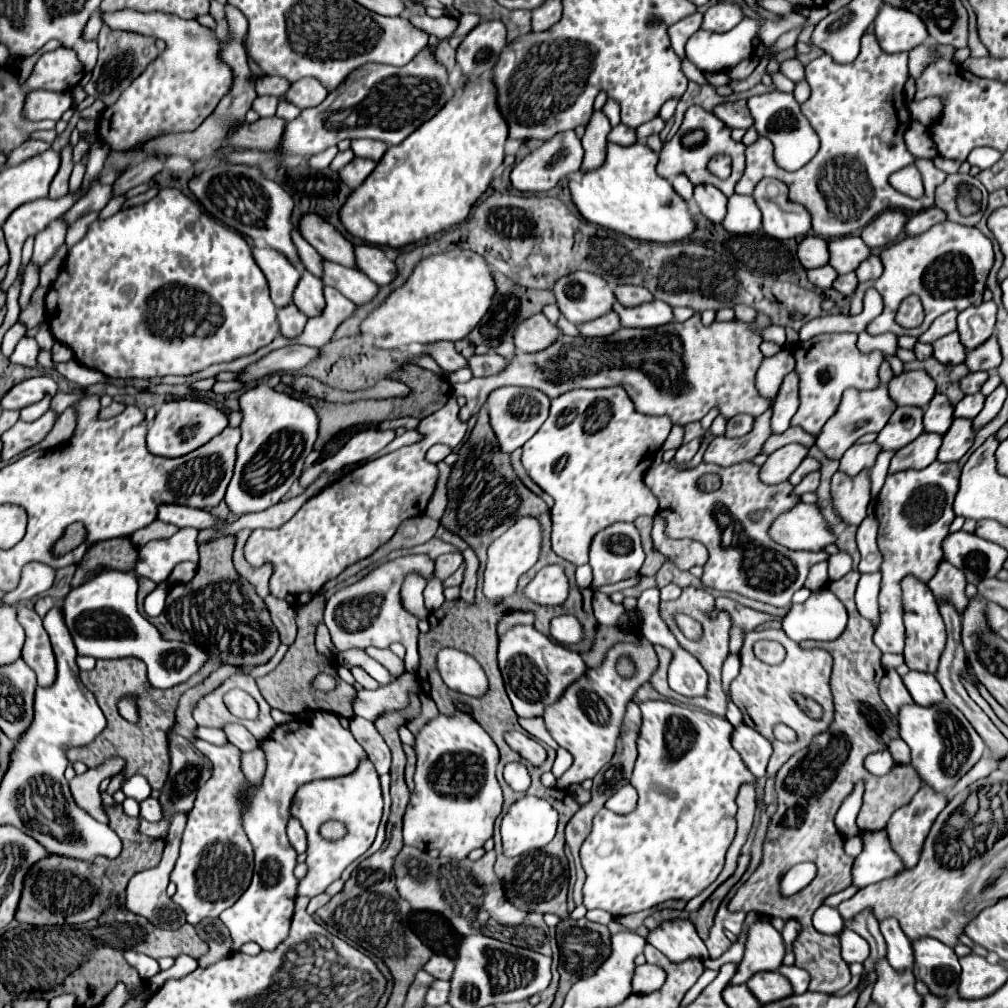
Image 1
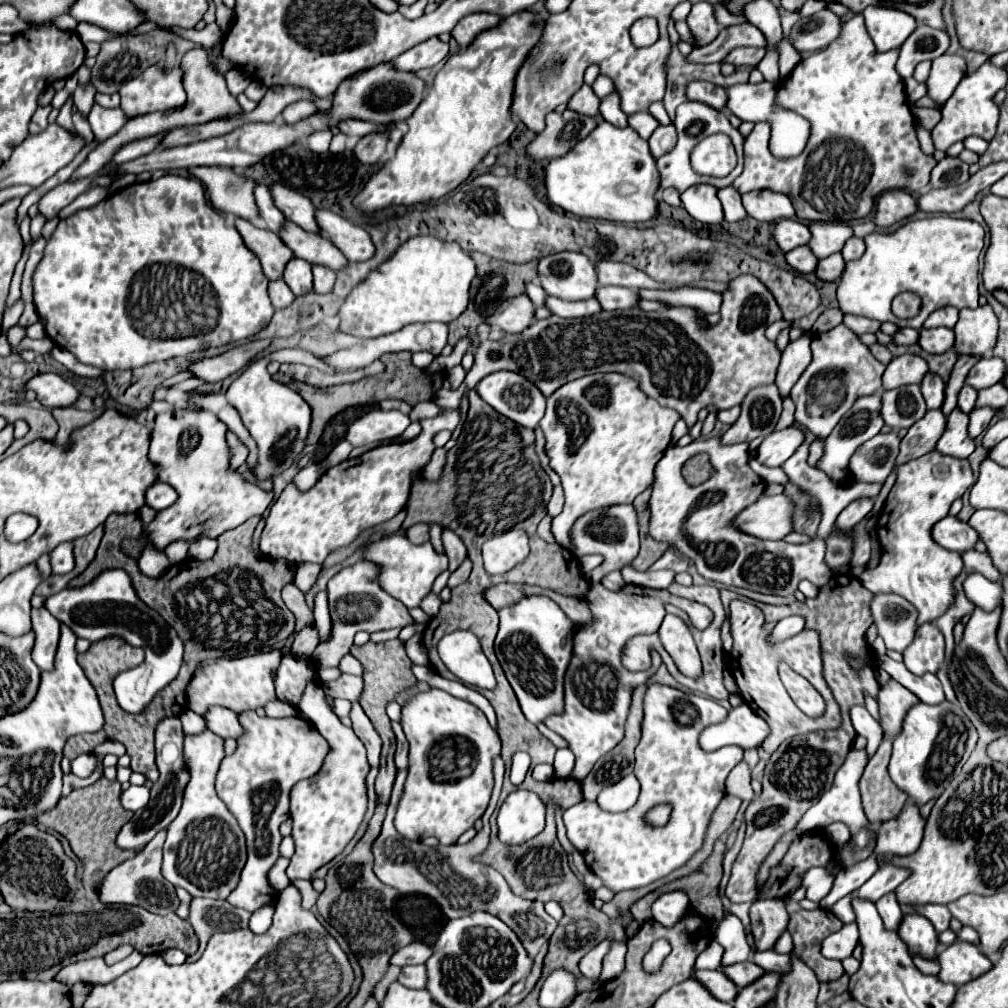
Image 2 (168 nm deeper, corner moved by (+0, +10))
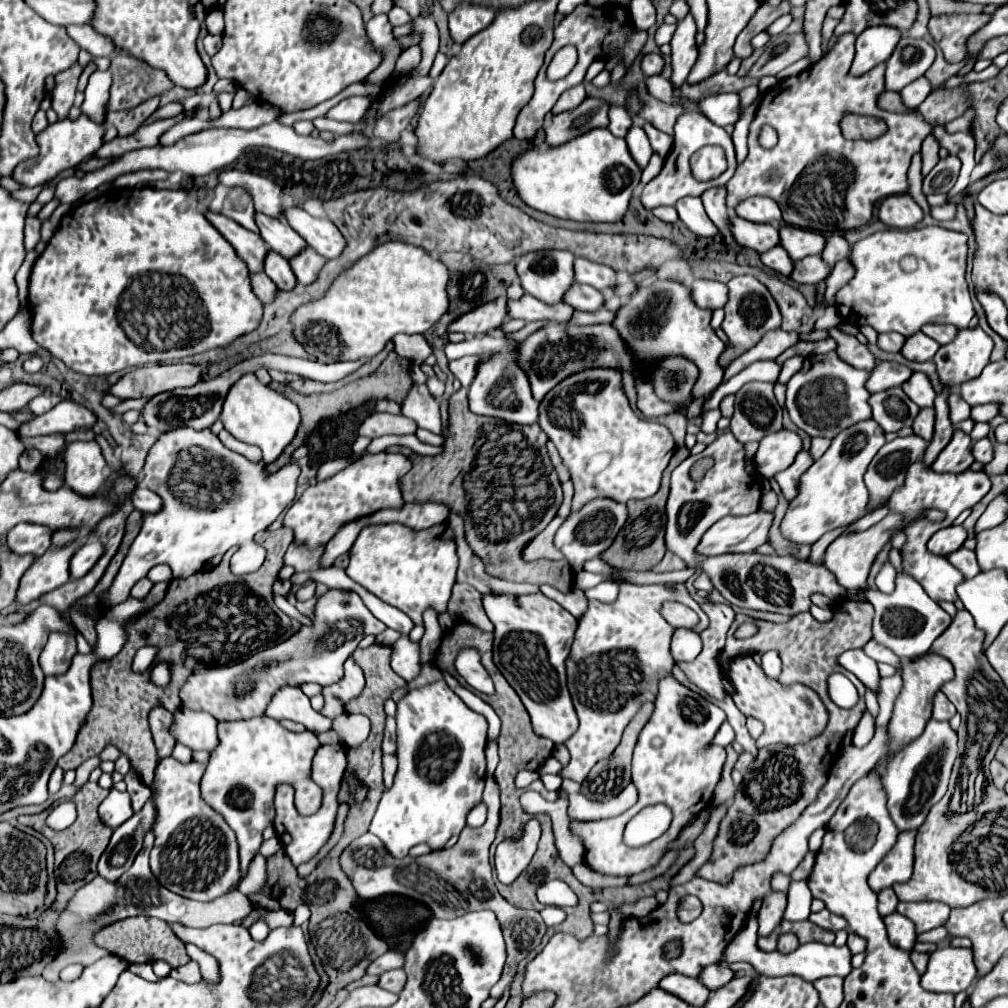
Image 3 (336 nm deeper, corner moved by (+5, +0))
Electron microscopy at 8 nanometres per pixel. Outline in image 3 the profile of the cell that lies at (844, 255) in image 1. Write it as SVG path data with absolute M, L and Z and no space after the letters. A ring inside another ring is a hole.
M783 224L779 228L779 238L781 238L779 244L787 250L791 260L801 260L811 254L821 254L825 246L825 238L821 234L811 230L801 230L789 224Z

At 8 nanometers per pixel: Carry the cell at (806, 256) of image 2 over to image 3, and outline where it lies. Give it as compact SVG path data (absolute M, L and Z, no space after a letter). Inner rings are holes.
M775 246L773 250L759 254L759 258L767 268L771 268L771 270L783 274L783 276L789 276L791 270L793 270L793 260L789 258L789 254L781 246Z

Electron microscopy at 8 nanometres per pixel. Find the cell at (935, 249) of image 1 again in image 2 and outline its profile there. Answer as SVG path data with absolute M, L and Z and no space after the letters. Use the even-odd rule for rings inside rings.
M932 216L912 220L894 234L868 234L864 242L864 256L846 264L838 284L838 302L844 314L866 316L878 322L892 322L894 318L894 324L900 328L920 330L924 320L938 308L978 308L978 258L984 248L984 228L978 222L954 216ZM906 290L922 298L922 310L914 318L898 320L890 314L890 302Z

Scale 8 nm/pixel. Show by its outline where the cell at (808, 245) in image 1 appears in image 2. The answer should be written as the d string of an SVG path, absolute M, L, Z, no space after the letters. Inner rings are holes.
M780 220L774 226L774 238L784 252L790 252L792 248L808 246L810 230L806 224L798 222L798 220Z

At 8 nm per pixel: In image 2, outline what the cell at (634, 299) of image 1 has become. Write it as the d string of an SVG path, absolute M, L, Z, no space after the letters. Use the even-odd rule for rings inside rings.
M606 260L606 262L596 264L596 270L598 270L600 286L626 286L626 288L634 288L634 290L658 288L658 284L648 274L644 274L642 270L636 270L630 264Z

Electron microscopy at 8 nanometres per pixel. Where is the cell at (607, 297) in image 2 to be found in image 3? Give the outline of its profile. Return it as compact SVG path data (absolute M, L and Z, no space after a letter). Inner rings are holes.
M573 284L569 292L565 292L563 302L567 302L569 306L583 310L583 312L593 312L597 308L603 306L603 296L599 290L593 290L593 286L581 286L581 284Z

